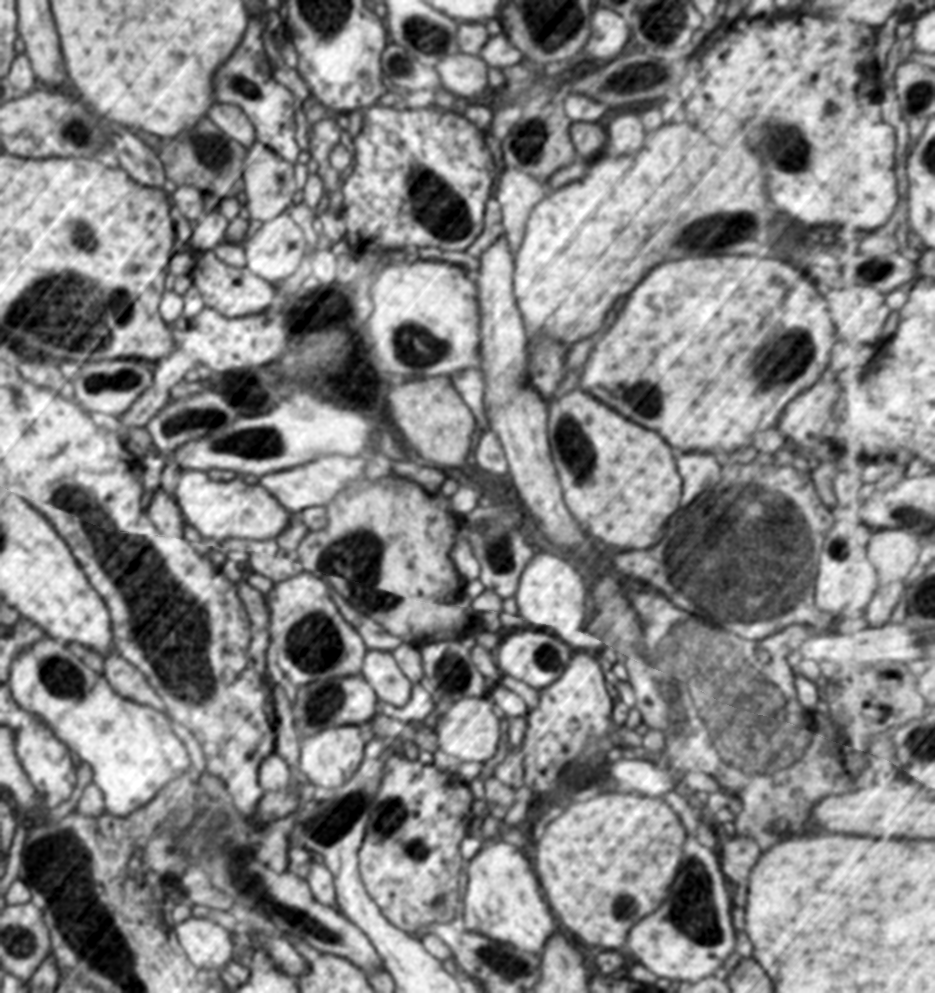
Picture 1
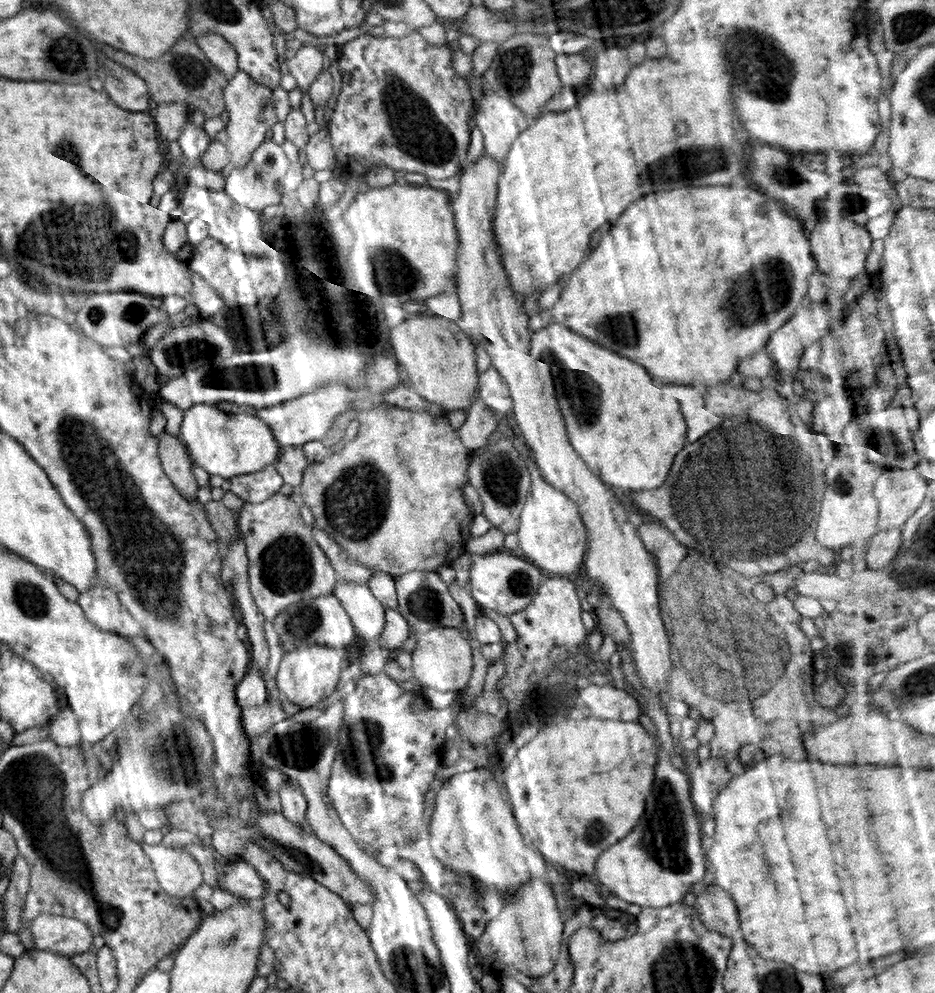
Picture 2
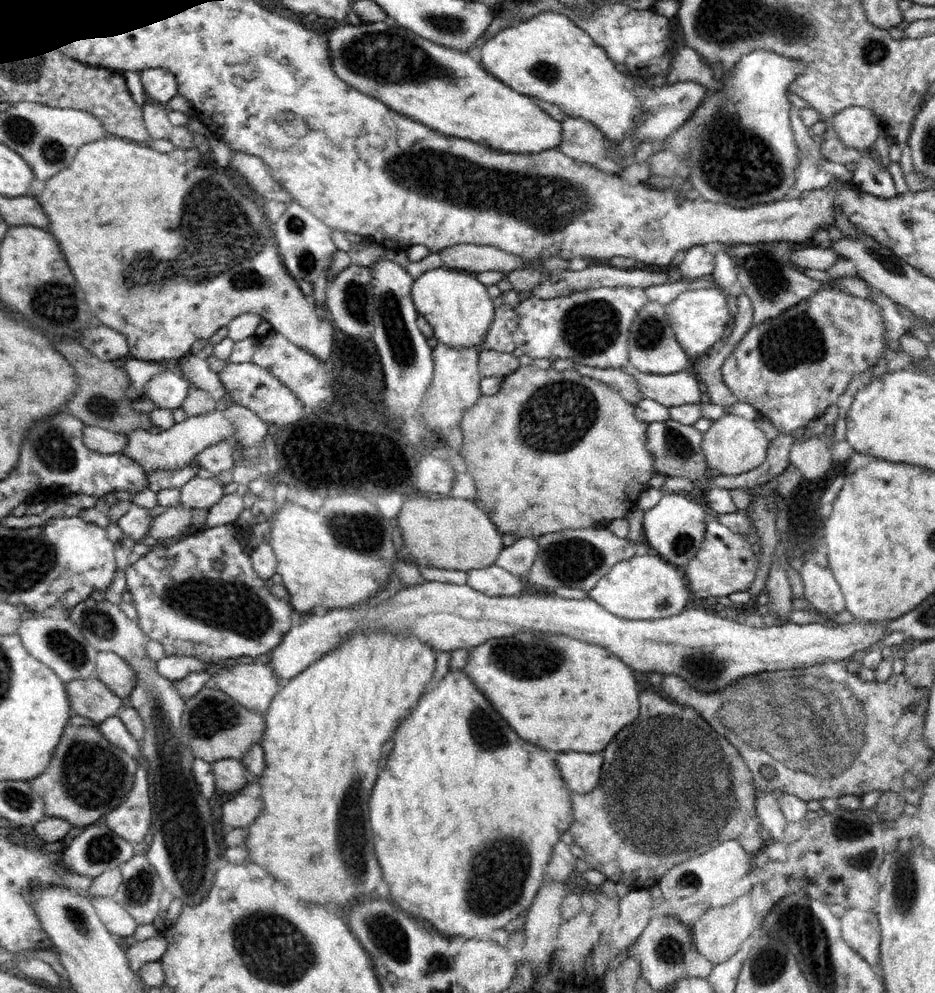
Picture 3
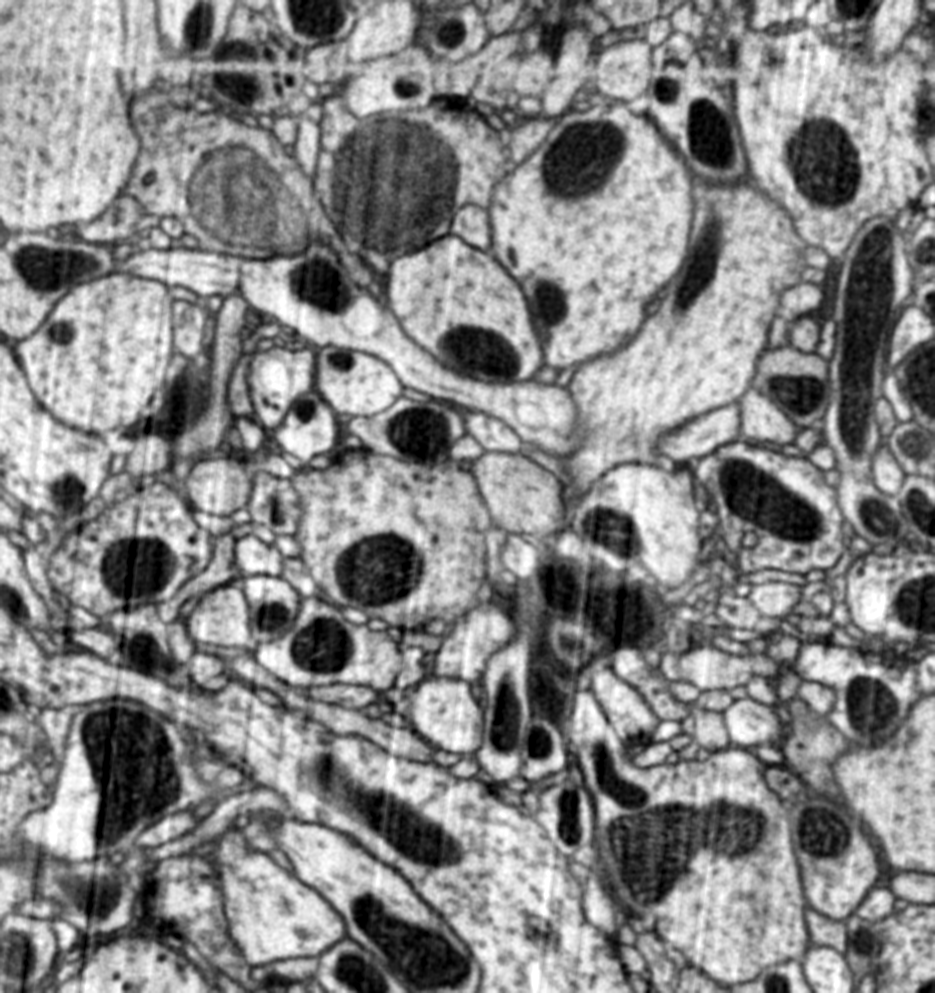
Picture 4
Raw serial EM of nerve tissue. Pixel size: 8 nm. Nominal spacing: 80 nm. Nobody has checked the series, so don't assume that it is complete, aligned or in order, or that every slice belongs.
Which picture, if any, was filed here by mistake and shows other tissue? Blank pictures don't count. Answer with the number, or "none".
none

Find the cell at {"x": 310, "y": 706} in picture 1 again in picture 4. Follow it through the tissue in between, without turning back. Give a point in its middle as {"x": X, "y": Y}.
{"x": 273, "y": 604}

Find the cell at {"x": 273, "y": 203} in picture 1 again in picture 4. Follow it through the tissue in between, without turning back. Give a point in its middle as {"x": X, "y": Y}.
{"x": 707, "y": 667}

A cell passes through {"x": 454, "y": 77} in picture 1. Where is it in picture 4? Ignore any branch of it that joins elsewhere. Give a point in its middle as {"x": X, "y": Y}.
{"x": 886, "y": 474}

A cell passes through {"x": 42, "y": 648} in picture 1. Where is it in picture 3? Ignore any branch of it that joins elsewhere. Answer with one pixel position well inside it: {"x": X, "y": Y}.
{"x": 549, "y": 57}

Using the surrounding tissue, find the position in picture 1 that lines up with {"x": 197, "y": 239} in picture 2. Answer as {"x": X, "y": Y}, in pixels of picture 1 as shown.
{"x": 190, "y": 305}

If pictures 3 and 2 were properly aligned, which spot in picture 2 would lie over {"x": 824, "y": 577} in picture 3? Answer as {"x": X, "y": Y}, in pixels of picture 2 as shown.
{"x": 593, "y": 706}

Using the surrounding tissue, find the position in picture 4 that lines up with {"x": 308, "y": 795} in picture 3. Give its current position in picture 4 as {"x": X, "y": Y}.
{"x": 737, "y": 290}

